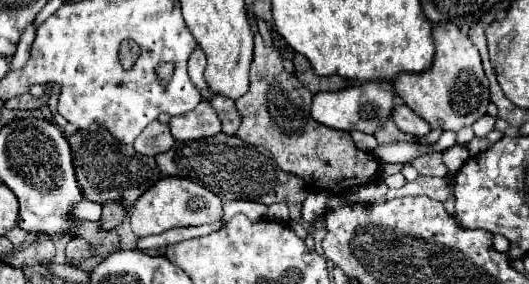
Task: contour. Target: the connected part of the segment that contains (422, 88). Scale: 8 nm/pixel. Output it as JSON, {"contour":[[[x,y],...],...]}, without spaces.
{"contour":[[[446,22],[434,26],[432,40],[436,48],[432,66],[424,72],[398,74],[394,78],[394,90],[406,102],[406,106],[422,116],[432,128],[458,132],[486,114],[486,106],[490,102],[488,78],[482,70],[476,46],[466,34],[460,32],[456,24]]]}

